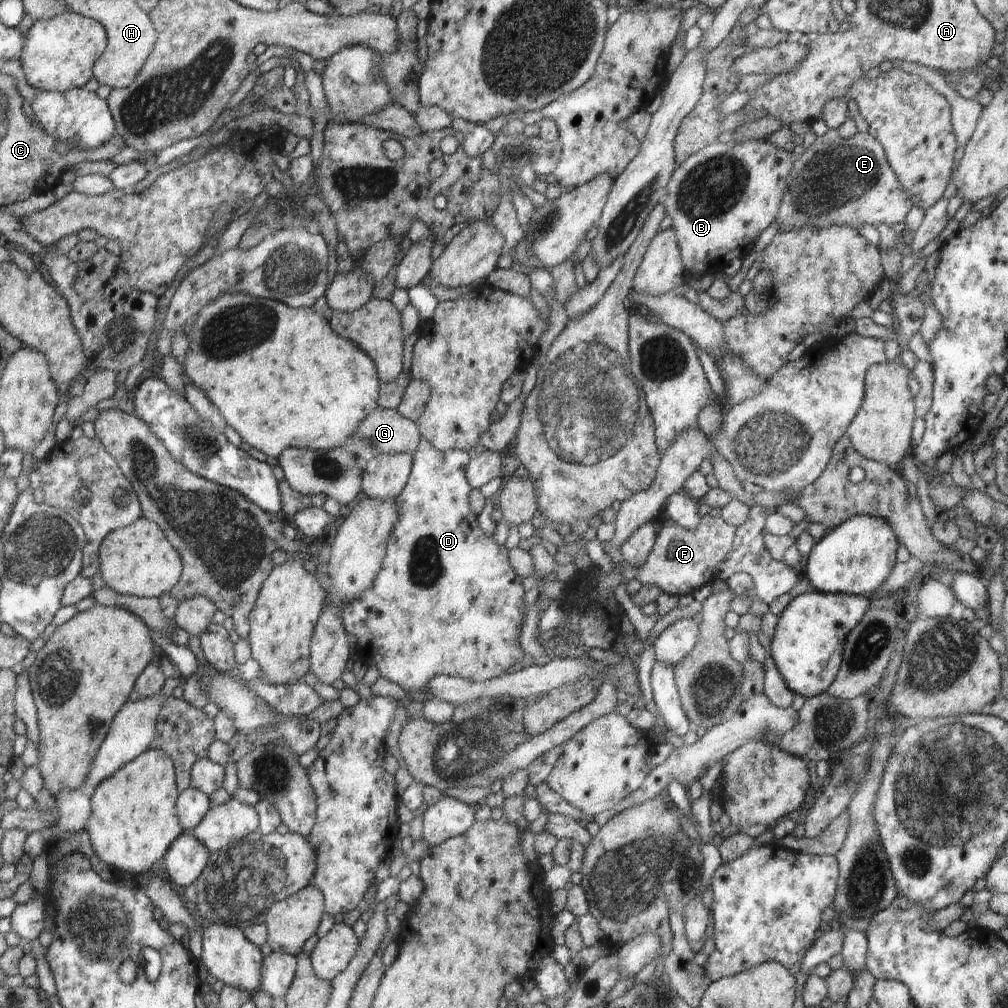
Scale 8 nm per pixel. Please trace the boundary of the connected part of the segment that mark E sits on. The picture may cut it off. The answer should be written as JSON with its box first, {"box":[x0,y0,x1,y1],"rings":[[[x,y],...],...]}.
{"box":[776,129,913,233],"rings":[[[829,129],[823,136],[816,138],[814,144],[797,157],[786,182],[786,191],[776,216],[778,232],[790,232],[796,228],[816,228],[824,230],[830,226],[850,226],[857,233],[865,225],[876,226],[880,223],[894,227],[904,223],[908,212],[913,208],[908,192],[904,192],[897,181],[885,156],[884,148],[869,133],[858,132],[851,138],[841,138],[836,129]]]}

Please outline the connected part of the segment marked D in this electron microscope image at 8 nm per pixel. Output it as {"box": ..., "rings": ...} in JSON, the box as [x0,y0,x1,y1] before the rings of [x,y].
{"box":[341,438,527,694],"rings":[[[420,438],[418,448],[416,448],[416,452],[412,456],[410,478],[400,496],[395,500],[398,507],[398,519],[387,543],[382,570],[376,574],[376,580],[372,584],[372,588],[368,588],[360,600],[354,600],[350,606],[341,610],[344,629],[348,634],[351,633],[358,639],[356,652],[360,654],[359,657],[363,659],[364,664],[368,667],[375,666],[380,677],[388,678],[388,681],[399,685],[408,694],[410,691],[413,693],[426,692],[428,690],[426,684],[434,676],[459,677],[465,680],[474,680],[474,682],[491,680],[492,678],[503,676],[509,668],[527,660],[519,644],[521,637],[520,622],[522,622],[524,614],[525,591],[522,586],[523,579],[516,575],[510,565],[510,560],[508,559],[509,550],[484,535],[478,524],[477,517],[470,508],[469,497],[473,489],[466,479],[466,472],[468,472],[472,455],[459,449],[442,452],[436,450],[426,438]]]}

